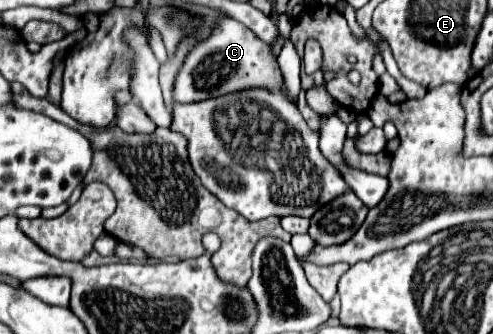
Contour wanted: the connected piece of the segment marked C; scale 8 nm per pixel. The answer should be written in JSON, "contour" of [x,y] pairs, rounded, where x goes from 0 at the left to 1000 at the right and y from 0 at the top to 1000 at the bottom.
{"contour":[[[448,57],[432,75],[428,105],[375,171],[371,201],[355,231],[351,296],[363,308],[391,308],[420,290],[489,272],[497,260],[566,260],[578,278],[574,231],[562,177],[550,165],[546,129],[517,111],[513,93],[501,87],[493,69],[477,57]]]}

